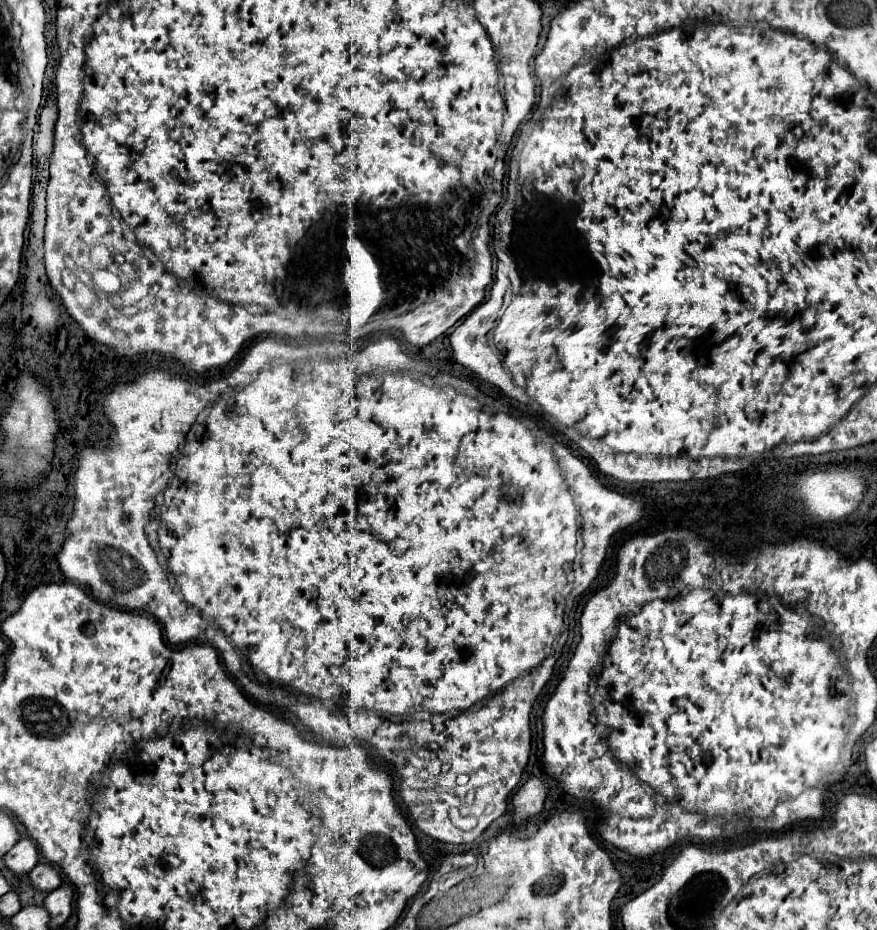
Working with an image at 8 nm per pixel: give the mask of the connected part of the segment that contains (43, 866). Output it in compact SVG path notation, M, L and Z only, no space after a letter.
M39 863L39 865L35 865L31 869L31 873L29 873L29 879L31 879L31 883L37 889L47 891L47 893L53 891L53 889L57 889L57 885L61 885L61 875L59 875L59 871L51 863Z

